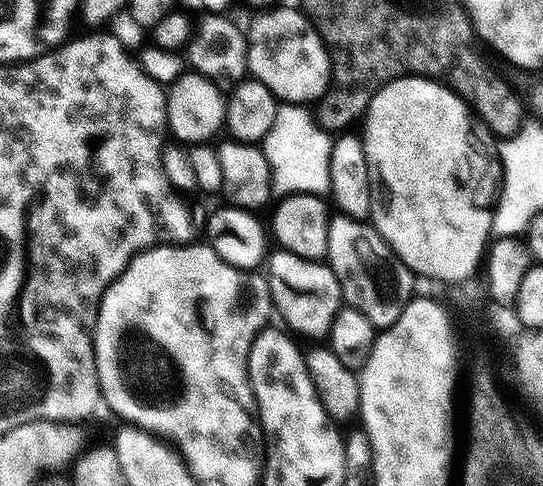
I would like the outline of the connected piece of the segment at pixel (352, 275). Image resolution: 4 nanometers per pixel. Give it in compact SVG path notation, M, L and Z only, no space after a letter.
M335 215L328 230L328 266L342 287L342 299L349 307L360 310L376 330L392 326L415 295L415 273L388 246L377 227L353 220L351 216Z

